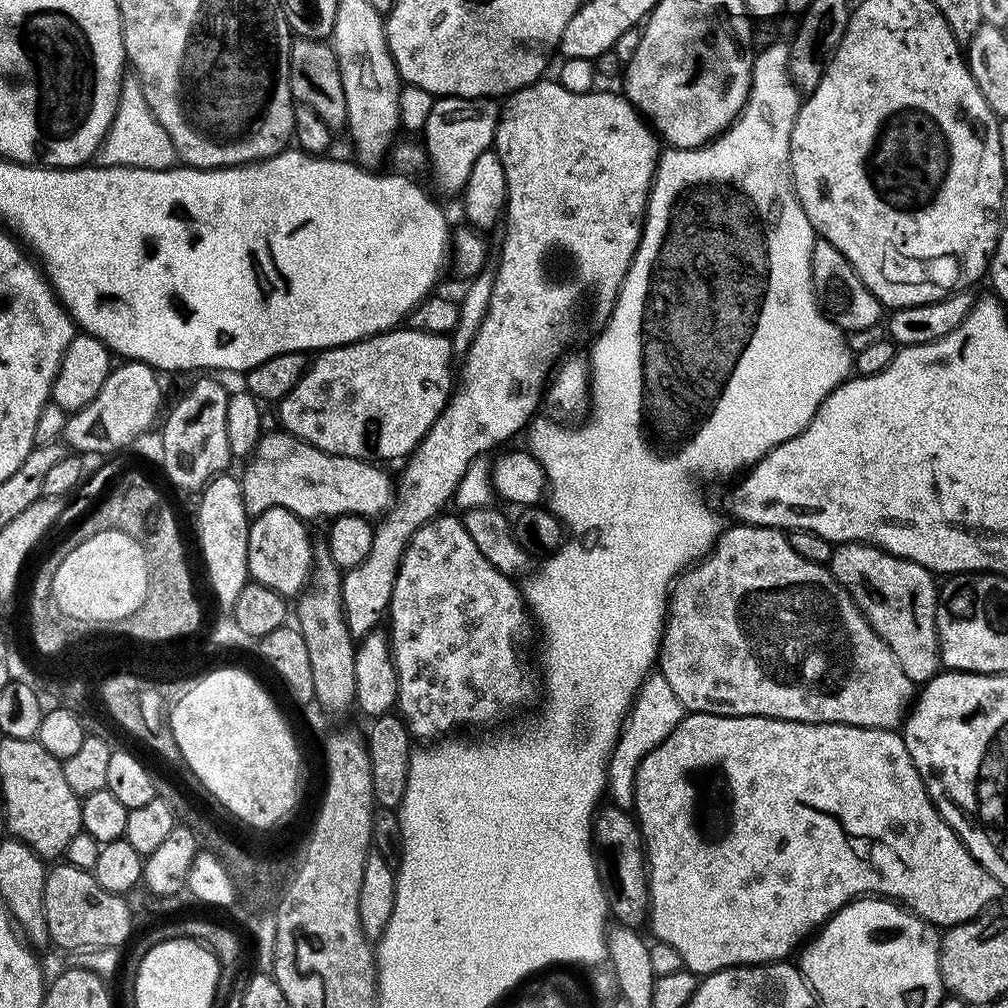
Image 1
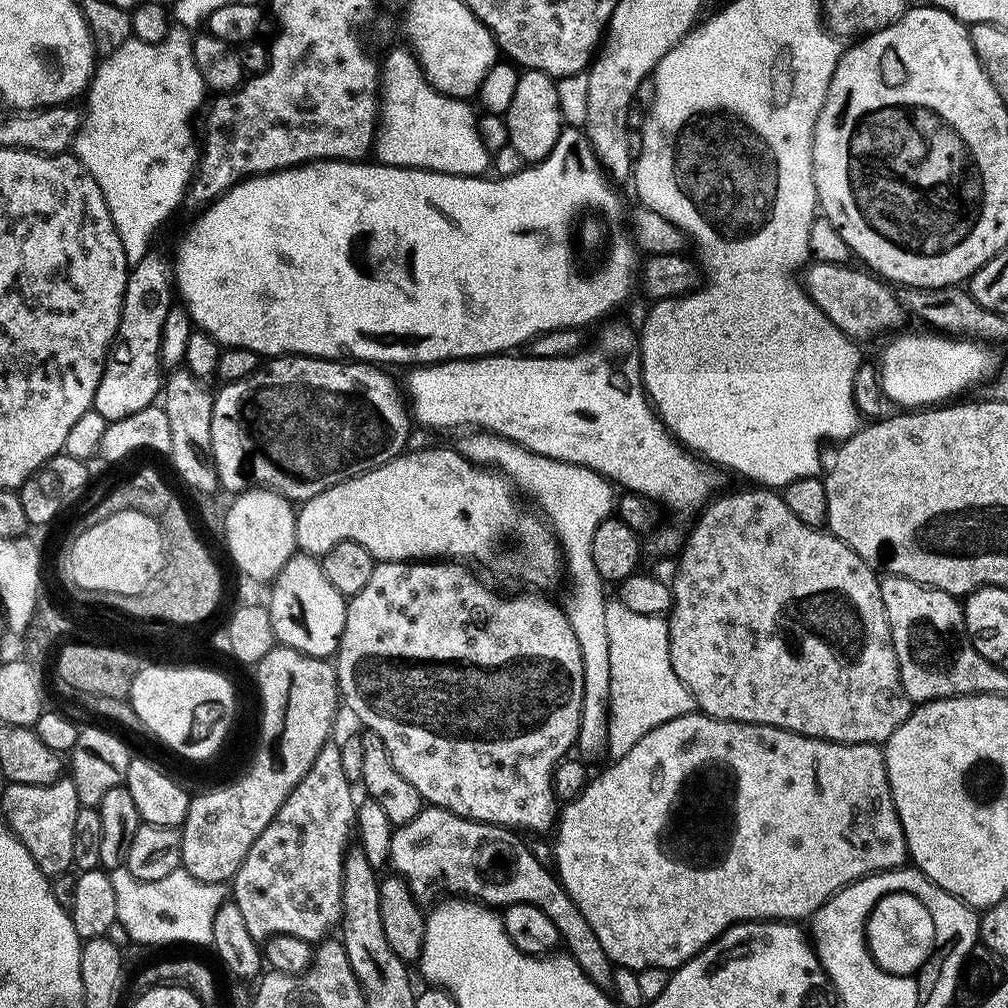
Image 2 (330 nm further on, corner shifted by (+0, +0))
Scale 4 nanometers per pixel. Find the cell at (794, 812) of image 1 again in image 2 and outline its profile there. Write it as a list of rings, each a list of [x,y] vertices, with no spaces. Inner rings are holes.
[[[693,710],[686,716],[679,716],[662,726],[658,726],[654,730],[650,730],[650,734],[646,734],[641,740],[634,742],[634,746],[630,746],[630,750],[623,758],[612,760],[600,773],[602,773],[601,776],[593,775],[589,779],[588,783],[584,785],[584,791],[580,795],[567,801],[559,809],[558,819],[554,825],[556,840],[554,839],[552,844],[552,854],[555,857],[554,871],[560,885],[568,891],[570,898],[578,906],[578,910],[582,910],[582,914],[586,914],[586,922],[590,922],[590,930],[594,930],[597,942],[600,943],[606,955],[612,959],[613,965],[621,968],[639,970],[649,968],[650,966],[658,966],[659,968],[675,970],[681,964],[685,964],[690,958],[697,956],[703,948],[708,947],[713,940],[720,937],[727,928],[731,928],[734,924],[742,924],[746,920],[803,921],[803,916],[804,919],[811,917],[813,912],[818,911],[835,892],[840,891],[847,884],[853,884],[854,881],[861,880],[863,876],[870,876],[873,872],[891,872],[892,869],[901,867],[909,859],[902,822],[896,813],[894,798],[890,790],[888,771],[884,761],[884,749],[879,744],[836,744],[832,740],[815,740],[812,736],[803,736],[797,732],[787,732],[785,728],[775,728],[765,724],[743,724],[737,720],[716,720],[712,716],[705,716],[699,711]]]

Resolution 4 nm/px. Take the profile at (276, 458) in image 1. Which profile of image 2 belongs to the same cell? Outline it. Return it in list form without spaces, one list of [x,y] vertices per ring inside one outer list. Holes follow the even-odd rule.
[[[425,446],[416,452],[405,451],[390,462],[386,462],[380,468],[372,468],[361,476],[351,476],[350,479],[342,481],[341,484],[335,484],[326,490],[322,490],[322,494],[303,501],[299,505],[296,514],[296,546],[301,553],[317,558],[323,557],[324,553],[329,552],[338,542],[349,540],[350,542],[358,542],[362,546],[366,546],[366,550],[370,550],[372,559],[377,562],[382,560],[432,562],[437,558],[451,558],[456,562],[477,560],[478,563],[485,564],[486,567],[493,568],[496,572],[509,572],[518,583],[529,584],[532,587],[529,589],[548,590],[544,588],[554,587],[560,580],[560,574],[562,578],[561,546],[551,527],[535,511],[532,513],[530,509],[524,508],[523,503],[525,504],[525,501],[517,495],[513,485],[499,471],[493,470],[488,466],[477,466],[464,457],[455,447],[432,448],[432,446]]]

